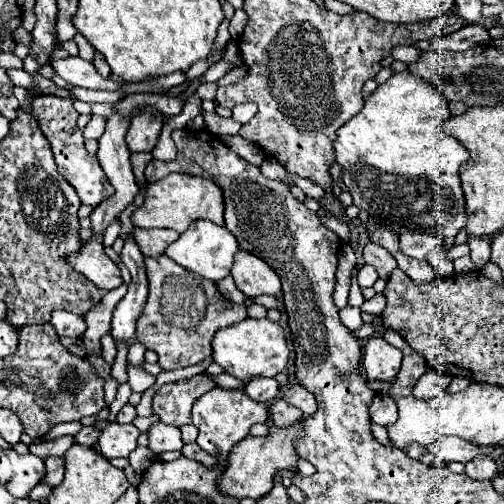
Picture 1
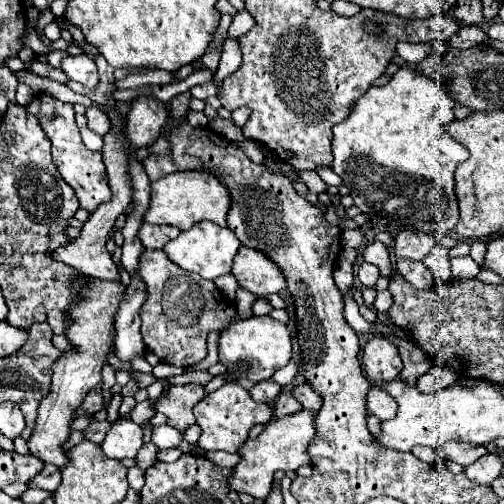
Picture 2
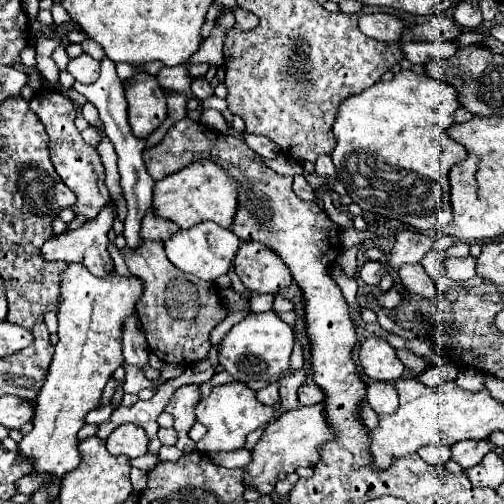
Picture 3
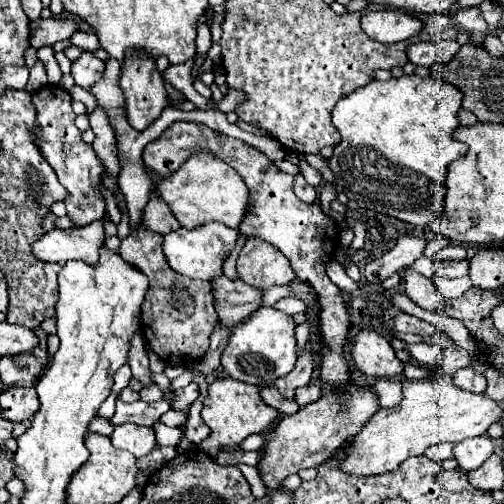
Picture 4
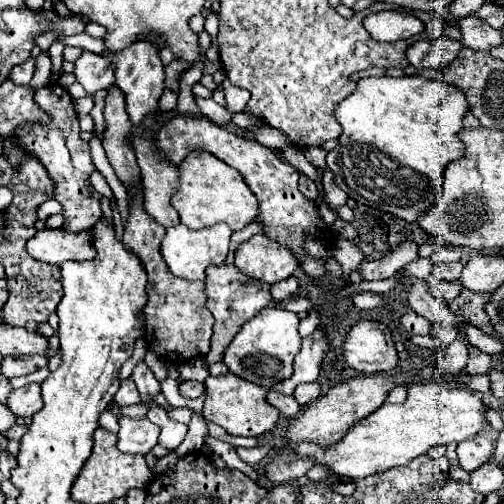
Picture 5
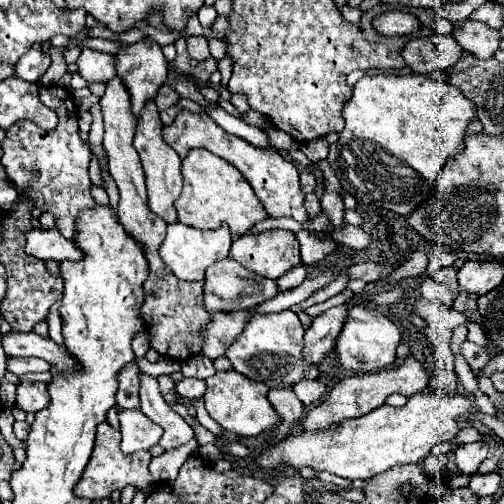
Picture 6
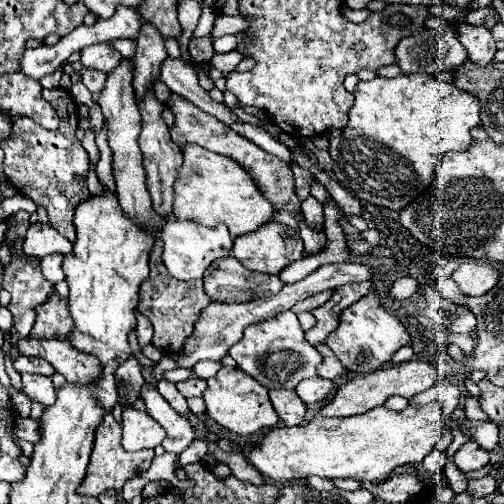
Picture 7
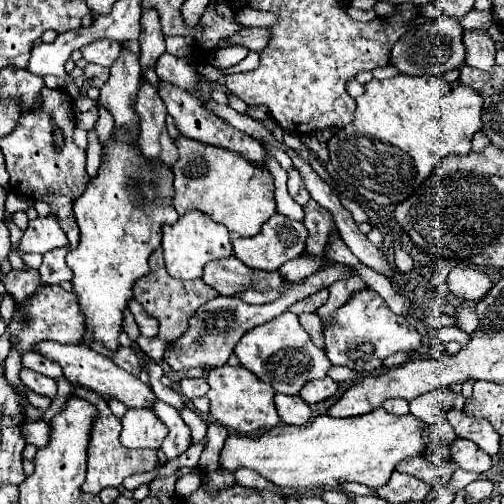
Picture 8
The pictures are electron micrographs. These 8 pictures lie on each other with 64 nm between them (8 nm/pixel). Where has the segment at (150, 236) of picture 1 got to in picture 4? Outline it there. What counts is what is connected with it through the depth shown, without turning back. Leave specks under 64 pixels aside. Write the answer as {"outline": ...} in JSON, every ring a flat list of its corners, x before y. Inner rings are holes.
{"outline":[[154,190,148,206,144,208,142,226,148,228,148,230,152,230,152,232,158,232,158,234,168,234,168,232,180,228,178,220,172,216,170,208,162,202,162,198,158,196,156,190]]}

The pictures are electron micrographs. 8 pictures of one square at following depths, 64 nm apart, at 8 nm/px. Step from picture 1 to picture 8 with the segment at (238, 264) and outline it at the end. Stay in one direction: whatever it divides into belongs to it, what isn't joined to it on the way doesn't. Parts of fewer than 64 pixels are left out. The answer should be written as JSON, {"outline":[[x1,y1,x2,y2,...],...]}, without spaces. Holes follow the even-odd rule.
{"outline":[[274,214,262,226,262,230,256,236,252,236,252,238,234,238,232,244,234,244,234,256,238,260,242,260,248,268,274,272,284,262,302,256,302,252,306,248,306,238,308,238,308,230,306,230,306,226,302,222,294,222,284,214]]}

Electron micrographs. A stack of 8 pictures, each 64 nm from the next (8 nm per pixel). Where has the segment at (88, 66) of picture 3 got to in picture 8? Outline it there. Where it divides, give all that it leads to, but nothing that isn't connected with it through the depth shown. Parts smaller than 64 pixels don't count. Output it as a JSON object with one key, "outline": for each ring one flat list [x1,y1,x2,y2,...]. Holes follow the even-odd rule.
{"outline":[[96,40,94,44,88,44,82,48,82,58,88,64,100,64,110,68,110,64,120,56,120,44,114,40]]}

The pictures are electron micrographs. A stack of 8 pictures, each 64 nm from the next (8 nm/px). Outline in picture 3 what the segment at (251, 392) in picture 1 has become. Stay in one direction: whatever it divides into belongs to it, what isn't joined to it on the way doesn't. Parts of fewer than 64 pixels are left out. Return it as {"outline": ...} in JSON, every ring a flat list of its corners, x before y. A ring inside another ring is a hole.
{"outline":[[268,384,264,386,262,390,256,392,256,398,266,404,266,406,272,406,272,408,280,408,280,396,278,396,278,384]]}

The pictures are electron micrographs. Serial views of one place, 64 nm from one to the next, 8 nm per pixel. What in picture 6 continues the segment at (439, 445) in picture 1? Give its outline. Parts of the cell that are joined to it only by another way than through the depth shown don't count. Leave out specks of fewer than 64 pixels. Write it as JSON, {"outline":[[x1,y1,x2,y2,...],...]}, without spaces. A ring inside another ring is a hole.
{"outline":[[484,440,472,442,472,444,460,444,458,450,454,452,458,470,460,470,462,474,468,474,468,476,476,474,478,466,486,460,488,452,490,452,490,444,484,442]]}

